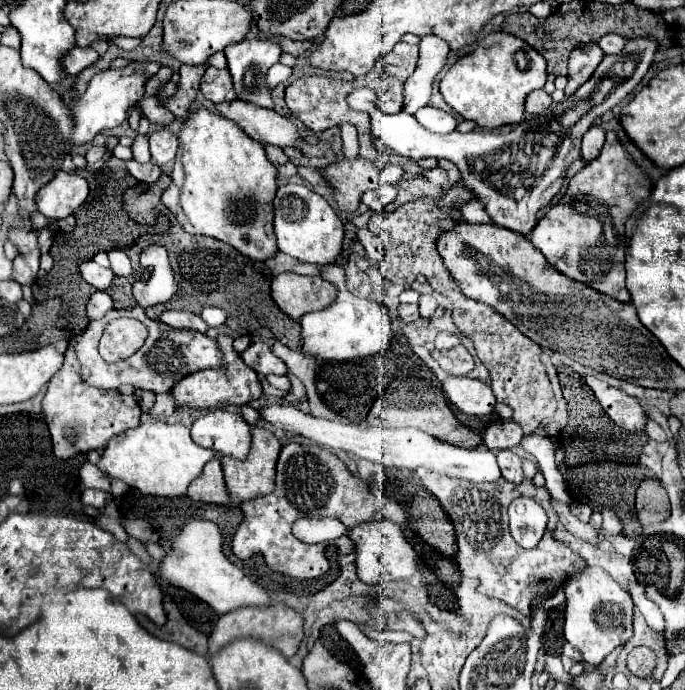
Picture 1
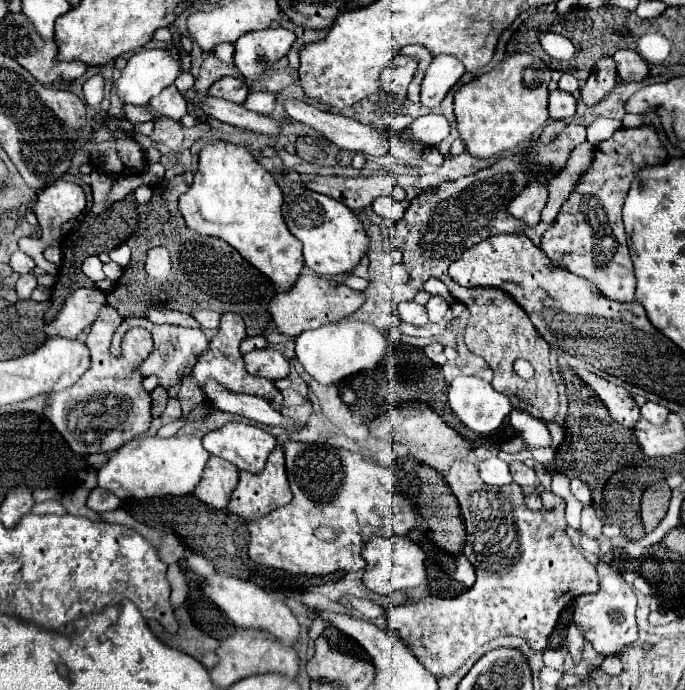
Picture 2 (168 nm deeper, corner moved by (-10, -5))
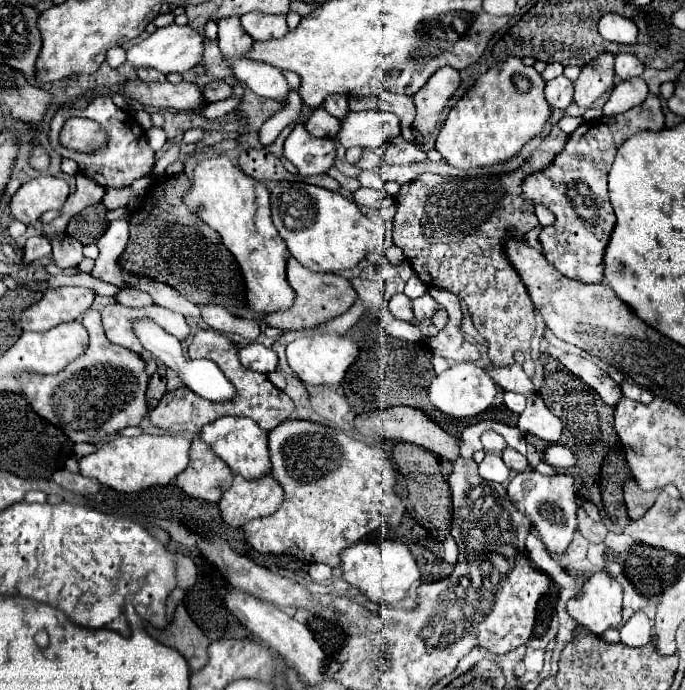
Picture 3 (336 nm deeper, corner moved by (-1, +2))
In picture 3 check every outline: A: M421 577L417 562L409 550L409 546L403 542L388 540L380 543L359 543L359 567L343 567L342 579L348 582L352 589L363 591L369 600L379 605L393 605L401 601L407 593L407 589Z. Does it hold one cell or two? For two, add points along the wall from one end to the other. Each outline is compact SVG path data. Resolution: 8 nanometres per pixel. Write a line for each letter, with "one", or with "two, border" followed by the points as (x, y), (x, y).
A: one

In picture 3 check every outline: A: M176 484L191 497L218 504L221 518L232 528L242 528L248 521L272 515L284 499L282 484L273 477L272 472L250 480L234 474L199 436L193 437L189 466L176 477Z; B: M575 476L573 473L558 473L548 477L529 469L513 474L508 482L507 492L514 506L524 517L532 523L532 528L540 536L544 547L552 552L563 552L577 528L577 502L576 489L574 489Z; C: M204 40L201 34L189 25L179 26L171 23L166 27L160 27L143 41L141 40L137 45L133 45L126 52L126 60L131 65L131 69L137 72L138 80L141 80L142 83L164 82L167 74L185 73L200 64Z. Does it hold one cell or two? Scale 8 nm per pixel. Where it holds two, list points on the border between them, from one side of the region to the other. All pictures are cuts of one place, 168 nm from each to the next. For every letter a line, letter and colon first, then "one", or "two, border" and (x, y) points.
A: two, border (234, 474), (230, 485), (217, 501), (218, 503)
B: one
C: two, border (138, 72), (141, 68), (149, 67), (155, 68), (165, 76)

